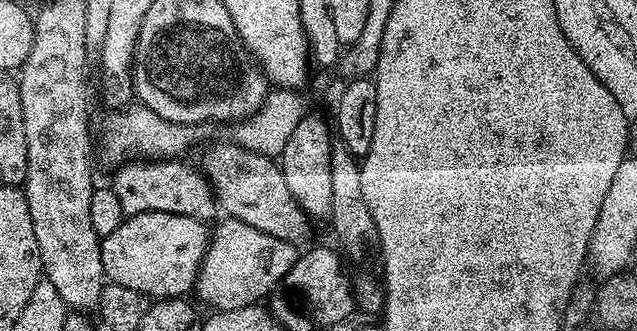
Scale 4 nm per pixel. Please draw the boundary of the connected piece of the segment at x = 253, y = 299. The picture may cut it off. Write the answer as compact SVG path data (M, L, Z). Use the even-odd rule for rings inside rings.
M224 217L222 221L216 230L214 227L210 231L194 289L200 300L208 302L215 312L262 303L279 285L289 268L293 268L297 257L296 247L290 242L257 232L257 228L249 228L249 224L236 218Z

